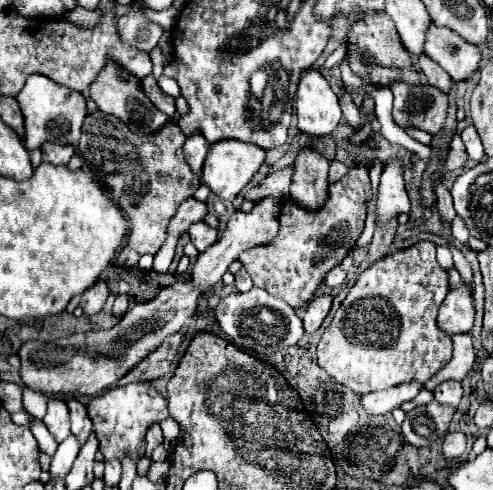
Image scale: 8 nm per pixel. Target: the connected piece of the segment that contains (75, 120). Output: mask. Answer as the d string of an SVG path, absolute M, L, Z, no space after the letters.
M34 74L26 80L26 86L16 96L16 100L20 104L20 110L26 122L26 138L24 138L26 148L40 148L44 142L76 144L76 140L80 138L82 120L88 110L86 98L80 92L68 90L66 86L60 86L46 76Z

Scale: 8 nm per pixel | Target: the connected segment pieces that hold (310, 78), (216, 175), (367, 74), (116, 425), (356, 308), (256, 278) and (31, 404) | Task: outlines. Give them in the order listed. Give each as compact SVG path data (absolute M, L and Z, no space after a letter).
M306 68L300 74L296 92L298 128L310 136L330 134L342 118L338 96L332 92L328 80L320 70Z
M218 140L210 146L208 156L202 166L202 182L220 198L234 200L240 190L250 182L250 178L258 172L264 162L264 150L256 144L240 144L240 140Z
M384 12L366 14L362 20L358 20L350 28L350 32L348 32L348 56L350 56L352 70L374 84L388 86L394 80L400 80L406 84L420 84L420 76L412 66L412 58L408 56L408 50L400 44L400 36L398 36L396 26L392 24L390 16Z
M134 382L120 388L110 388L100 396L94 396L92 402L88 404L88 416L92 418L94 430L98 434L104 460L122 458L126 452L130 452L132 458L138 460L136 450L148 426L152 422L162 422L168 416L168 408L166 408L164 396L156 392L156 388L150 382Z
M424 240L374 262L358 276L356 284L350 288L348 296L336 310L328 330L324 330L318 342L320 368L356 394L386 390L390 386L412 380L420 384L428 382L440 368L444 368L452 360L452 336L436 328L438 308L446 298L448 290L448 274L436 262L434 242Z
M354 164L348 168L346 176L330 184L328 198L322 208L308 210L290 198L284 200L280 214L280 230L272 244L250 248L242 252L238 260L252 276L256 288L262 288L272 296L282 298L292 308L302 308L314 296L326 272L338 266L340 260L348 254L348 250L356 244L358 236L364 230L370 200L370 168Z
M24 388L24 394L22 394L22 402L24 402L24 410L28 414L32 414L34 418L44 418L46 414L46 404L48 404L48 396L40 394L40 392L32 392L28 388Z

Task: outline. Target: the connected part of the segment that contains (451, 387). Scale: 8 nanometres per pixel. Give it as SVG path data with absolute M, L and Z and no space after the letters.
M446 380L446 382L438 384L434 390L434 398L442 404L450 404L456 408L462 398L462 384L454 382L454 380Z

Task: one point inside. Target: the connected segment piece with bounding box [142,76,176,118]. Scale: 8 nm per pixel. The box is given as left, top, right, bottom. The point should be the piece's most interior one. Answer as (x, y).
(162, 101)

